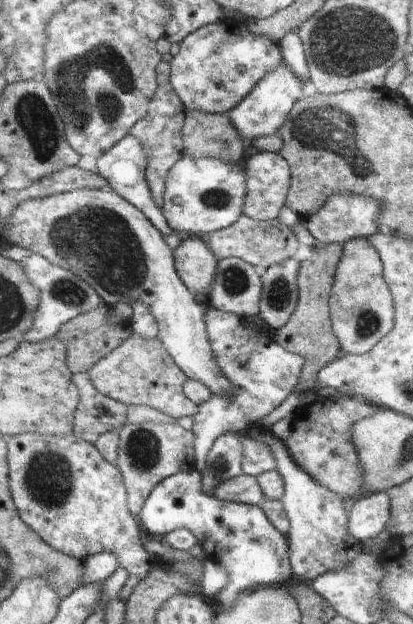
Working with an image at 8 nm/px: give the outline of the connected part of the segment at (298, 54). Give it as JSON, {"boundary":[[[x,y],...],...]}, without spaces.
{"boundary":[[[289,31],[279,42],[282,52],[282,60],[285,61],[290,69],[304,82],[306,96],[315,94],[317,90],[308,79],[307,61],[304,57],[304,50],[301,39],[296,31]]]}

